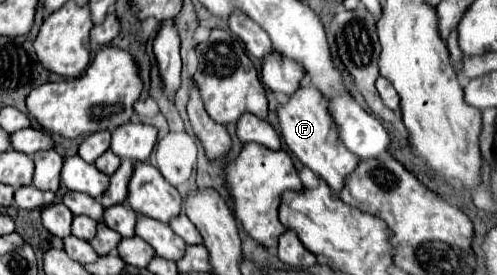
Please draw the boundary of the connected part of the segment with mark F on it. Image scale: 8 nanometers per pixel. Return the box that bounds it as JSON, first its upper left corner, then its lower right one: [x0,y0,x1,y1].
[278,85,358,193]

